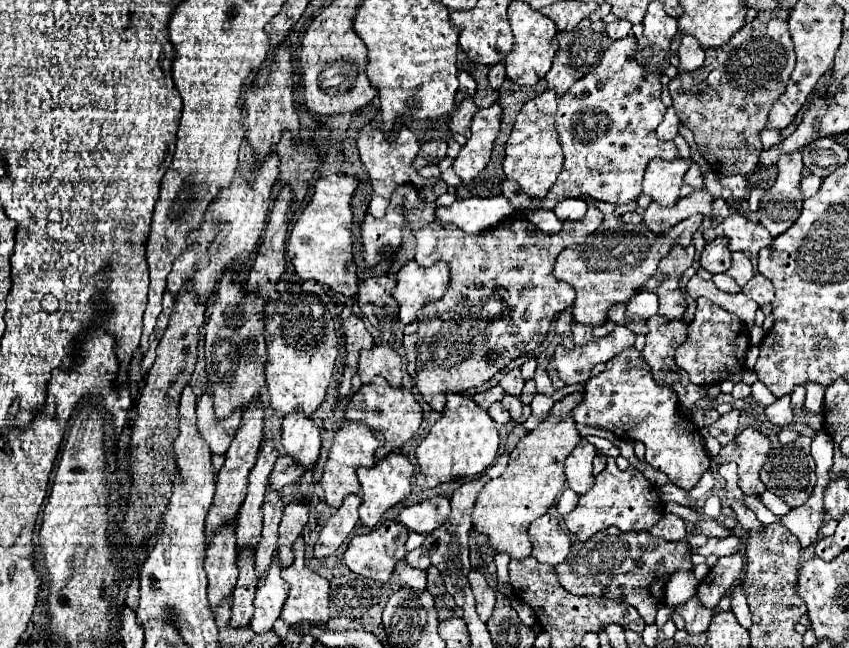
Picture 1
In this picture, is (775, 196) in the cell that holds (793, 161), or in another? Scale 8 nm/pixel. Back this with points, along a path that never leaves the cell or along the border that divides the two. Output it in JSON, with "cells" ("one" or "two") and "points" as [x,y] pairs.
{"cells":"one","points":[[787,180]]}

